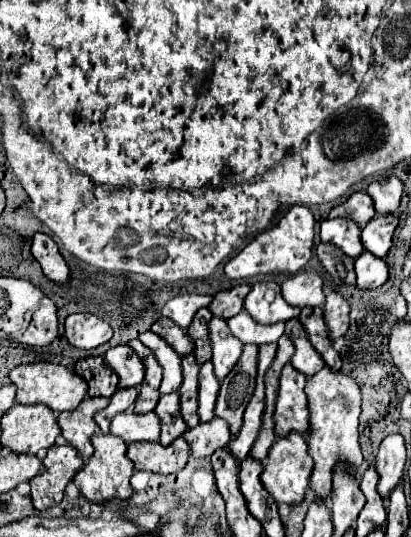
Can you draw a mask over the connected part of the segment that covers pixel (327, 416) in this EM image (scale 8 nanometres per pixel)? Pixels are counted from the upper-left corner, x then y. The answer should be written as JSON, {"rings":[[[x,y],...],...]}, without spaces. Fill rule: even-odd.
{"rings":[[[324,366],[320,372],[308,378],[306,396],[310,404],[310,430],[306,434],[308,452],[314,460],[314,472],[310,478],[310,486],[316,496],[330,498],[332,492],[332,466],[336,462],[346,462],[356,472],[362,464],[362,452],[358,446],[358,416],[360,416],[360,388],[354,378],[332,372]],[[346,436],[350,436],[350,452],[346,452]]]}

